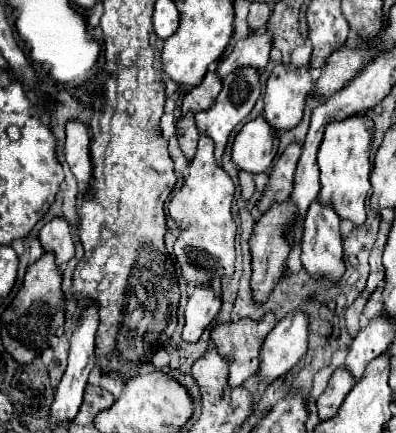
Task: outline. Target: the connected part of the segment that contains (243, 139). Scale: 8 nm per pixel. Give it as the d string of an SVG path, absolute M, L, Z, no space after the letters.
M255 117L245 123L235 137L233 143L233 161L239 169L249 173L265 171L273 157L277 155L277 133L263 121L263 117Z

